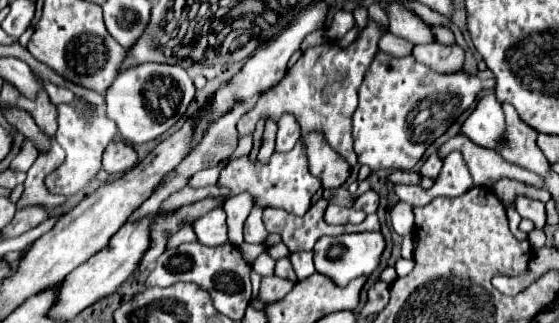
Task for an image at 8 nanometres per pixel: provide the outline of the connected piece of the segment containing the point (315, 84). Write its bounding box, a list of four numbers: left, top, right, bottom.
[238,18,388,166]

